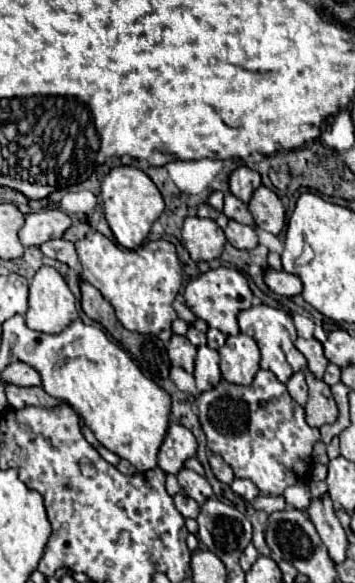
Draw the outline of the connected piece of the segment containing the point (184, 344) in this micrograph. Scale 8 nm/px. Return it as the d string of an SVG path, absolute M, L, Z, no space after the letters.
M173 334L167 344L167 354L169 354L171 364L181 366L187 372L193 372L193 360L195 360L197 348L185 336Z

